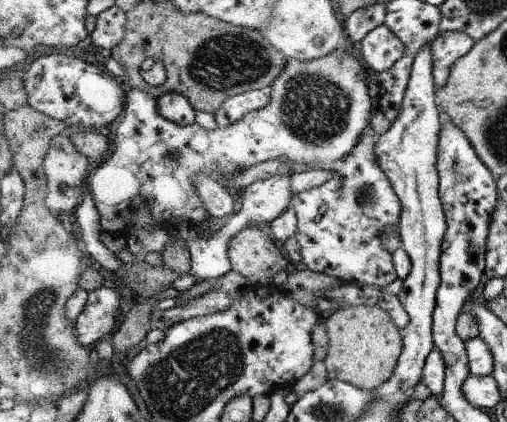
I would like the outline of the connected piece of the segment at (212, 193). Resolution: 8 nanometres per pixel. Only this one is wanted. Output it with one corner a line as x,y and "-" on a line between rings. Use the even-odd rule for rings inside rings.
202,174
198,177
197,191
210,216
222,218
234,213
234,199
231,197
230,192
208,174

